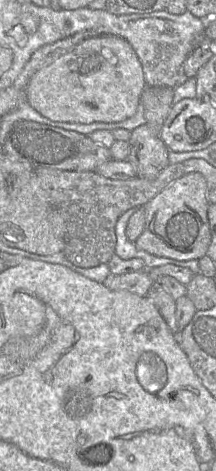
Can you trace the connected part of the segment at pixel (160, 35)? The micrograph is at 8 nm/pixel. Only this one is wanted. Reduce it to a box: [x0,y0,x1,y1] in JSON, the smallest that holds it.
[120,17,195,87]

